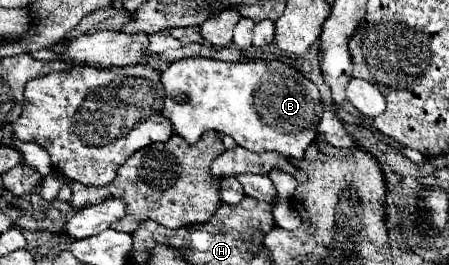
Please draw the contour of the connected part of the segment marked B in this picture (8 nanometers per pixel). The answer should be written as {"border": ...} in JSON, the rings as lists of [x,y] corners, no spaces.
{"border":[[[192,57],[170,63],[162,71],[160,81],[166,93],[162,115],[172,121],[176,135],[184,137],[190,145],[204,131],[212,129],[232,137],[248,151],[276,151],[284,157],[300,159],[316,139],[316,123],[322,117],[318,87],[280,61],[226,63]]]}

